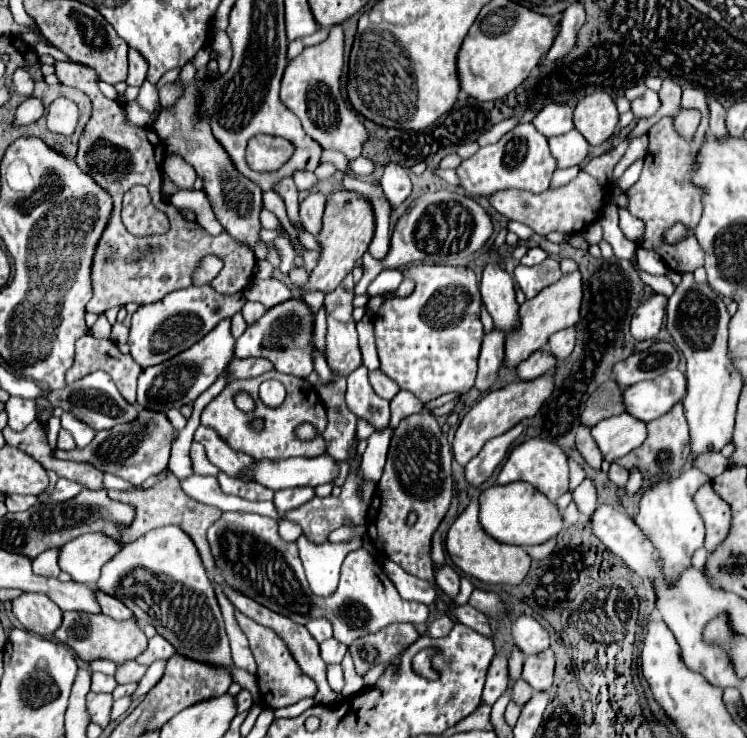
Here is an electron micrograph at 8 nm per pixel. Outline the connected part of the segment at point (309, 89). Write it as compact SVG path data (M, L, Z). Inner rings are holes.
M334 25L330 37L324 43L304 49L296 59L292 59L284 71L280 101L300 119L306 135L318 141L324 149L340 151L346 159L362 155L364 145L370 139L370 131L360 123L348 97L342 97L342 77L344 69L344 29Z

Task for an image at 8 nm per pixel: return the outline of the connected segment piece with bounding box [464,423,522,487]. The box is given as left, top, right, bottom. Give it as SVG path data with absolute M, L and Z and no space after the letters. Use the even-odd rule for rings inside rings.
M522 423L512 427L508 433L492 437L486 441L486 445L482 447L482 451L464 467L464 477L466 483L472 487L480 487L484 481L490 479L492 471L496 469L496 465L500 465L500 461L506 457L508 447L512 445L512 441L522 433Z

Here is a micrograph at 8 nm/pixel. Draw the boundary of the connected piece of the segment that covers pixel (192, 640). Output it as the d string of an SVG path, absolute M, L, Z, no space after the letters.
M160 527L124 545L122 551L104 565L96 587L104 589L104 593L112 593L136 617L148 615L148 621L174 645L176 653L232 669L233 682L249 690L254 700L262 698L256 677L232 663L230 643L214 585L204 569L196 545L180 527Z

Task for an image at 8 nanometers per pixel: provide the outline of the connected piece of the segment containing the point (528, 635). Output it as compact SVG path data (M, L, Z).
M520 615L512 625L514 645L524 655L534 655L550 647L550 635L548 631L530 615Z

